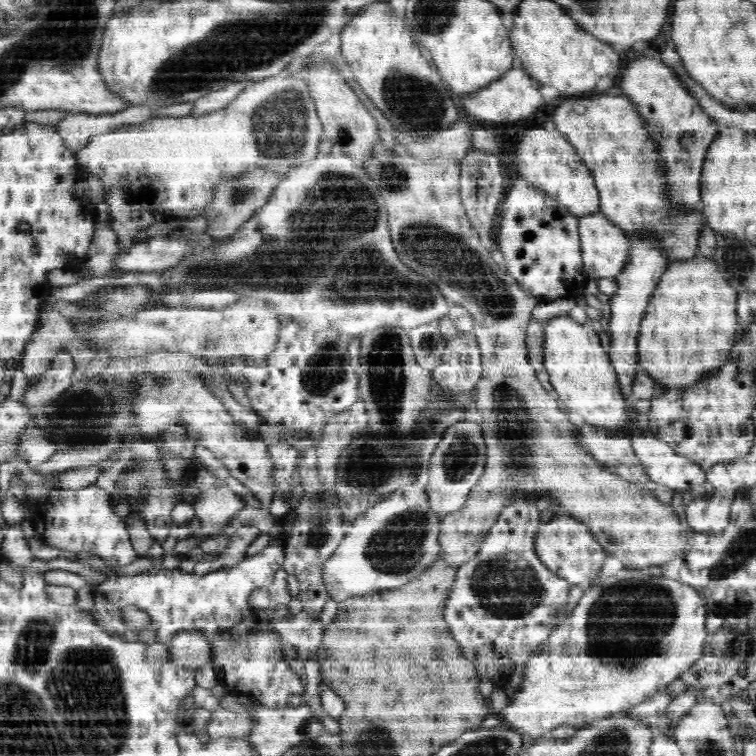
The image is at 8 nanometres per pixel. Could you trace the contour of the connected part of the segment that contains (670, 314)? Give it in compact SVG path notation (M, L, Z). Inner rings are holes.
M712 259L669 261L641 319L637 335L638 366L659 385L683 390L698 384L708 372L728 364L739 330L737 294Z

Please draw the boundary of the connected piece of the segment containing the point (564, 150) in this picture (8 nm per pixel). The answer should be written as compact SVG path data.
M542 128L530 130L518 144L515 154L518 176L558 201L570 214L587 217L599 212L600 195L595 178L583 158L576 153L575 146L566 140L562 132L548 132Z

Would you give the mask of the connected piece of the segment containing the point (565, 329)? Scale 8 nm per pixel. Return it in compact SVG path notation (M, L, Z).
M568 315L550 318L544 326L544 366L550 373L549 381L552 383L553 392L560 396L560 400L572 410L574 418L588 425L600 426L610 432L618 432L620 428L628 426L634 417L633 407L627 404L627 398L622 393L622 384L616 374L615 367L611 365L609 354L602 347L602 342L589 322L578 323Z

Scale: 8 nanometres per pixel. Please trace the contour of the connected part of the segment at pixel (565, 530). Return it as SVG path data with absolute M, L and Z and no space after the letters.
M554 514L549 522L539 526L536 534L535 550L540 558L551 571L555 571L560 578L567 579L573 585L586 585L596 581L606 560L604 548L596 541L592 531L578 519L568 515Z

